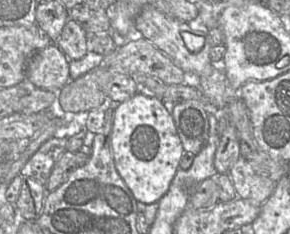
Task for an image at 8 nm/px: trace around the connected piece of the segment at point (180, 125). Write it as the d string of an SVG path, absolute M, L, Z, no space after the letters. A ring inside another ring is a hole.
M187 100L174 105L172 116L183 150L196 156L209 134L208 115L202 104Z

